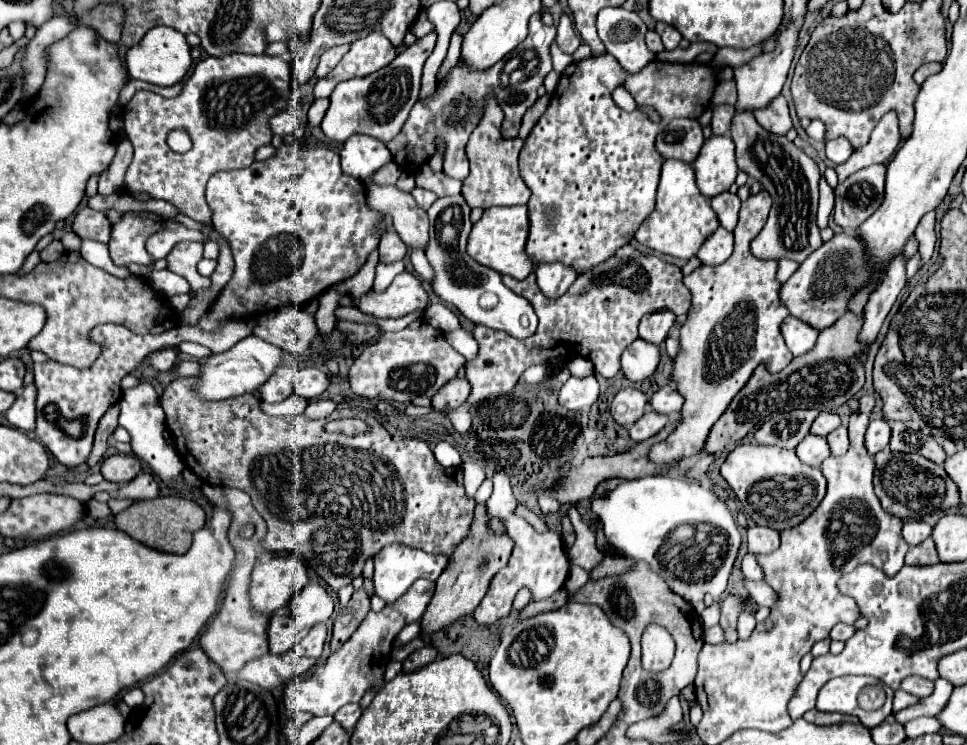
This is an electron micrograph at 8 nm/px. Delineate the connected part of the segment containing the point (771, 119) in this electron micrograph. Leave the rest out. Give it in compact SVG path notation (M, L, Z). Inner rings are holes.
M780 94L776 96L764 110L754 110L756 120L760 122L762 128L766 128L772 134L786 134L792 128L792 118L788 112L788 102L786 98Z

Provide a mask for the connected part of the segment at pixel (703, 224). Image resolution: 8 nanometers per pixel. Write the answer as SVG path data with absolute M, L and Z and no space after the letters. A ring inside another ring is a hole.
M666 160L662 164L662 176L656 192L656 204L652 214L642 222L642 226L634 232L634 238L660 254L668 254L674 258L690 260L698 254L700 246L706 242L708 236L714 234L718 228L718 218L712 212L710 200L702 196L694 180L694 168L680 160Z

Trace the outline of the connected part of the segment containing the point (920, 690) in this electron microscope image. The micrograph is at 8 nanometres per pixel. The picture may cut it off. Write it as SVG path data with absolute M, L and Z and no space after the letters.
M912 676L908 680L904 680L904 684L900 686L902 690L906 690L908 694L914 694L914 696L920 696L920 698L926 698L932 694L934 690L934 684L930 680L920 680L920 676Z

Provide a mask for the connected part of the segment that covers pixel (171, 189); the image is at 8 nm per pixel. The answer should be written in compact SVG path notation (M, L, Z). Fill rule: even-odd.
M228 54L222 58L204 58L196 64L192 76L184 82L184 88L174 98L162 98L154 92L140 90L134 98L122 108L124 132L134 146L132 164L126 170L126 188L130 192L146 192L152 198L166 200L182 210L188 218L196 222L210 224L212 212L206 204L204 190L206 182L212 174L220 170L234 170L234 168L248 168L254 162L254 152L270 144L272 130L268 128L268 116L288 108L290 94L292 94L292 68L280 56L270 54ZM172 128L186 128L194 146L184 152L172 152L166 144L166 136Z

